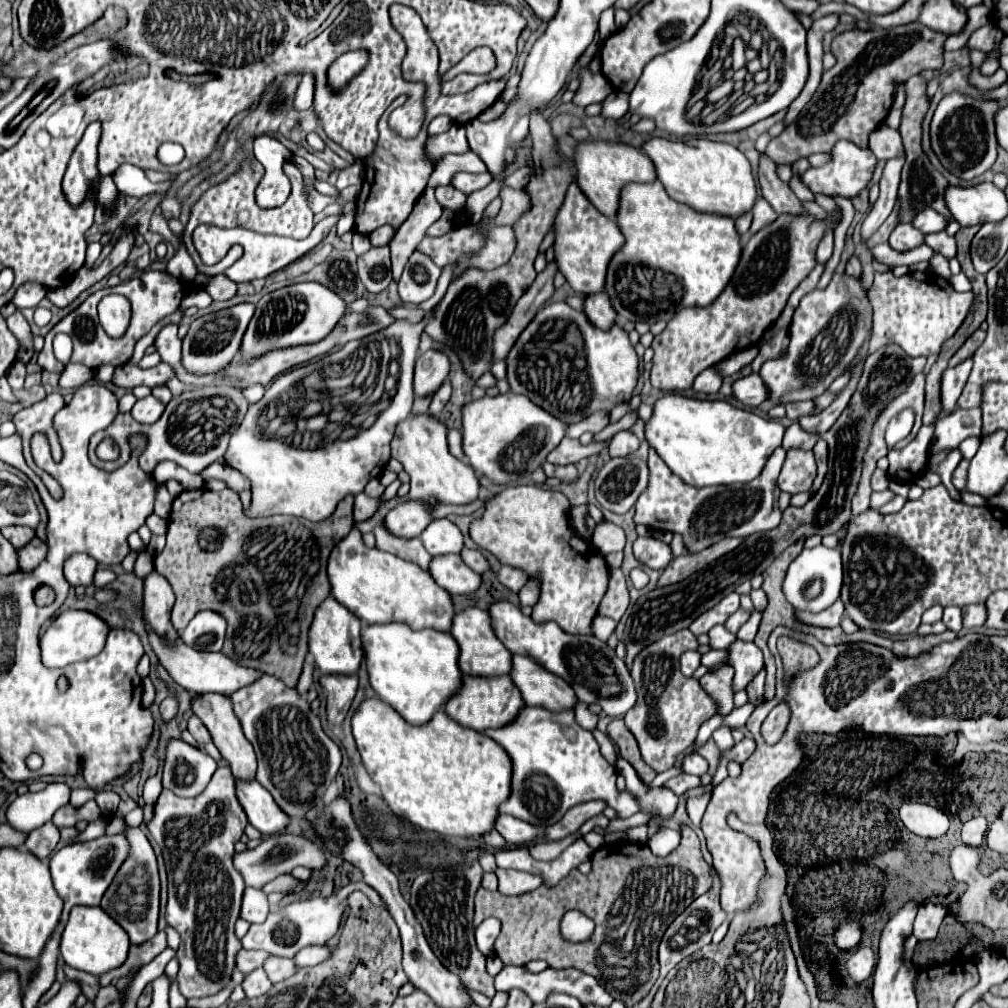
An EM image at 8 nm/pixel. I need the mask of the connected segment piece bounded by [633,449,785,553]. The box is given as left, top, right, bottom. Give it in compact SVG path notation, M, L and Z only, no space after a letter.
M777 449L763 467L763 473L751 483L743 485L717 485L717 487L691 487L683 479L679 479L663 459L649 451L649 489L639 497L635 505L635 523L643 523L651 529L663 529L671 533L679 533L689 553L699 553L723 537L747 537L757 531L769 531L779 525L781 515L771 515L777 507L779 487L777 477L779 469L785 461L785 451Z

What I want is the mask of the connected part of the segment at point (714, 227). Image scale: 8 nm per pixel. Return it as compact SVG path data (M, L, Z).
M659 181L651 183L627 183L621 189L617 209L617 225L625 237L623 247L611 257L605 277L605 291L613 309L621 321L643 321L653 325L657 321L669 321L683 307L711 305L719 293L727 287L731 273L735 271L741 255L739 235L735 221L719 213L697 213L691 207L673 201Z

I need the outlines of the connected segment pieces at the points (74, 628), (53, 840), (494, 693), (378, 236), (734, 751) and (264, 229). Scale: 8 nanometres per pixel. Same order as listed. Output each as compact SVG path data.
M63 611L53 619L47 631L39 637L41 661L47 667L65 667L69 663L91 659L103 649L107 631L109 631L107 623L89 611Z
M49 821L47 825L41 825L39 829L35 829L35 833L31 833L23 847L41 861L45 861L57 843L59 843L59 829Z
M463 675L463 689L459 693L455 693L455 697L451 697L451 701L447 701L445 713L463 727L469 727L475 731L485 731L491 727L503 727L503 725L511 723L523 705L525 703L521 699L521 693L517 691L517 687L513 685L513 681L507 675L499 675L499 677Z
M383 225L383 227L379 227L379 229L375 229L371 235L369 235L369 239L371 239L371 245L373 247L379 247L379 245L389 245L389 241L393 239L393 235L395 235L395 227L393 225Z
M745 737L741 743L735 743L731 749L723 751L721 757L719 757L719 765L717 765L717 771L715 771L715 775L713 775L713 781L711 781L711 789L721 783L721 773L727 771L727 765L729 765L731 761L737 761L739 765L743 765L753 751L755 751L755 741L749 739L749 737Z
M245 157L243 163L239 165L239 169L229 175L225 181L221 181L219 185L215 187L209 187L201 197L199 201L191 207L191 215L189 215L189 221L187 221L187 227L185 227L185 245L197 265L197 269L203 273L203 275L219 275L223 273L229 265L233 265L241 255L243 255L243 249L239 245L235 245L223 261L219 261L217 265L213 267L203 267L203 261L197 253L197 249L193 247L191 243L191 233L197 225L201 223L209 223L209 225L217 225L217 227L245 227L245 229L251 229L251 231L257 231L257 233L271 233L271 235L281 235L281 237L291 237L291 239L305 239L311 229L313 229L313 211L309 209L309 203L307 203L307 193L305 193L305 183L303 183L303 175L301 171L295 167L293 161L287 161L283 165L283 171L285 175L291 179L291 185L293 185L293 191L289 195L289 199L277 207L277 209L261 209L257 207L255 203L255 189L263 177L263 167L261 163L255 159L255 157Z

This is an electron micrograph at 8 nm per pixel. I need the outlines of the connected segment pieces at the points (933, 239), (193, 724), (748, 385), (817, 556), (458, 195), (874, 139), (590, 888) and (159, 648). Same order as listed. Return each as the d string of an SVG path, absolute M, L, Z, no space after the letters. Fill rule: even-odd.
M945 231L927 235L927 237L925 237L925 243L927 243L935 253L941 253L941 255L947 257L947 259L953 259L953 257L955 257L955 239L949 237Z
M191 717L189 719L189 723L187 723L187 731L199 741L199 745L203 747L207 741L211 741L211 737L209 737L209 731L207 731L207 727L199 721L199 717Z
M753 373L749 377L743 377L733 383L733 393L735 397L747 405L747 407L757 407L767 399L767 385L763 385L763 379Z
M817 545L813 549L803 549L797 559L791 563L789 571L787 571L787 577L785 577L785 583L783 583L783 591L785 591L785 597L787 601L791 601L791 605L795 609L809 609L809 611L821 611L825 607L829 607L837 597L839 597L839 591L841 591L841 583L843 583L843 567L841 567L841 551L839 549L829 549L825 545ZM815 579L821 579L823 581L823 591L813 597L813 599L807 599L805 597L805 589L815 581Z
M447 185L447 187L437 187L437 189L435 189L435 197L437 197L437 201L439 201L439 205L441 205L443 209L451 209L451 211L463 209L463 207L465 207L465 199L467 199L461 191L457 191L457 189L451 187L451 185Z
M879 127L871 133L869 137L869 145L871 145L871 151L875 153L877 159L891 159L891 157L897 157L897 153L903 151L903 143L901 143L901 137L895 129L887 127Z
M681 825L679 831L681 843L667 857L657 857L651 853L651 849L647 849L647 845L637 845L631 841L619 841L619 845L605 843L591 857L591 873L581 875L577 869L573 869L555 887L541 885L535 891L515 897L507 897L499 891L487 891L481 887L475 897L473 923L479 925L487 917L497 917L501 921L501 933L495 941L495 953L505 965L527 965L533 959L545 959L553 969L573 967L587 975L601 977L601 969L597 967L597 953L599 947L609 941L607 935L613 917L611 911L619 911L621 919L627 919L629 929L635 929L635 937L639 937L641 933L641 939L637 939L631 949L639 951L639 959L635 959L635 971L647 967L649 973L647 977L627 977L627 971L619 971L623 977L601 977L601 981L607 979L603 981L605 989L615 999L621 999L627 1005L641 1001L659 975L659 971L655 969L659 967L655 949L661 941L661 935L675 919L675 913L683 913L693 899L707 893L707 889L711 889L713 885L711 867L705 863L699 849L699 837L687 825ZM689 873L695 879L689 879ZM569 909L577 909L595 921L595 931L587 941L571 943L561 937L559 923L563 919L563 913L567 913Z
M145 621L145 631L149 635L151 649L155 651L159 663L167 669L167 673L173 677L173 681L179 683L181 687L185 687L187 691L195 691L195 693L213 691L213 693L231 695L233 691L237 691L237 689L253 683L261 675L261 671L255 671L255 669L249 669L249 667L241 667L235 661L231 661L229 657L225 657L223 653L203 653L203 651L191 649L181 639L169 641L169 639L157 635L147 621Z

